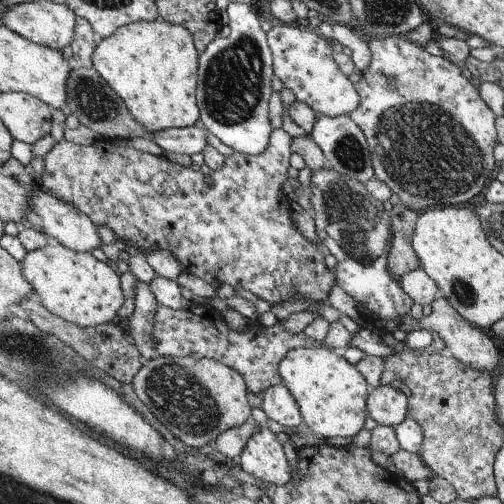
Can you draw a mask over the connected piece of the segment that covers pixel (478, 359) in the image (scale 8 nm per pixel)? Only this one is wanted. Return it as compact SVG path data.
M438 295L438 297L431 302L431 306L431 314L421 318L424 329L430 332L438 332L446 344L447 353L460 359L465 365L484 371L491 376L492 372L498 368L501 362L501 356L498 354L498 348L496 348L496 344L492 342L492 338L490 338L486 332L482 332L481 328L470 324L468 320L462 318L460 314L449 305L446 297Z

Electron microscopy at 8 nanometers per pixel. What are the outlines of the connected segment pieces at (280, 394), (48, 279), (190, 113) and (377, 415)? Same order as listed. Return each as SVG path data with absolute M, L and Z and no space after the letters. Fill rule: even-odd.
M286 385L271 386L260 396L262 396L261 407L267 414L267 418L275 420L288 429L303 424L303 415L299 409L299 403L296 402L294 395Z
M60 243L47 244L28 251L22 263L24 278L34 287L34 297L55 315L79 327L95 327L118 320L119 310L126 300L120 290L122 279L90 251L75 251Z
M160 17L153 21L136 21L116 29L110 37L99 39L91 56L93 66L103 79L127 103L128 110L147 128L147 132L158 133L172 127L191 127L198 120L196 76L199 76L198 52L194 34L187 27L171 23Z
M378 385L368 397L368 414L378 425L398 426L408 417L408 397L389 385Z

